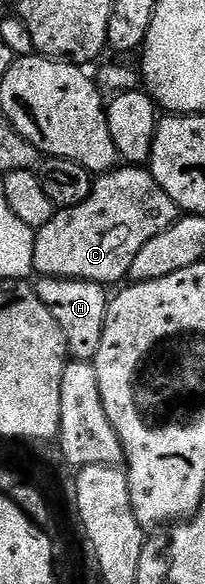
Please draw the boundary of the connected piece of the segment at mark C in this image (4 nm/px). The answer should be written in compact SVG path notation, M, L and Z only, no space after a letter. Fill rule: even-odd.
M120 165L99 176L93 182L92 192L90 197L86 197L86 201L82 201L73 207L57 210L55 217L51 221L38 228L36 240L34 241L34 261L32 266L35 274L45 279L81 279L82 281L94 281L95 283L111 285L111 283L118 282L120 278L123 280L127 276L128 270L134 265L134 257L138 257L138 252L142 249L142 245L146 245L146 241L158 237L158 233L162 233L171 223L175 223L177 218L178 208L176 202L162 189L162 185L158 185L158 181L154 181L151 170L140 165Z

